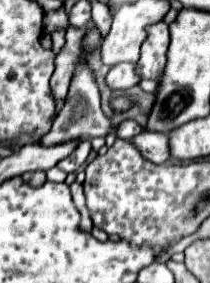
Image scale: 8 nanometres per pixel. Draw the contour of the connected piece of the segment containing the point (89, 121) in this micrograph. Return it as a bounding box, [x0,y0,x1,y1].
[40,66,114,146]

